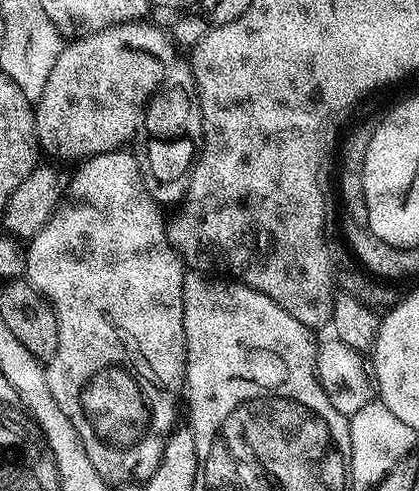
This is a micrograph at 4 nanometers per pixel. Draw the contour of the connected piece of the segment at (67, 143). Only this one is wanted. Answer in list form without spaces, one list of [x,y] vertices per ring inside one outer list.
[[[143,19],[129,21],[123,25],[113,25],[107,29],[101,29],[98,33],[90,33],[87,37],[80,37],[63,44],[60,55],[56,59],[56,67],[52,67],[52,75],[48,75],[48,83],[44,83],[44,95],[40,95],[40,99],[34,105],[34,134],[38,136],[38,148],[45,156],[47,153],[48,156],[55,157],[58,161],[81,163],[88,157],[95,157],[101,153],[113,153],[129,146],[126,144],[137,135],[138,131],[140,133],[150,98],[166,85],[170,77],[168,76],[170,64],[174,61],[174,53],[176,54],[175,46],[172,44],[167,30],[165,28],[157,29],[156,26],[149,25],[148,22],[149,20]]]

